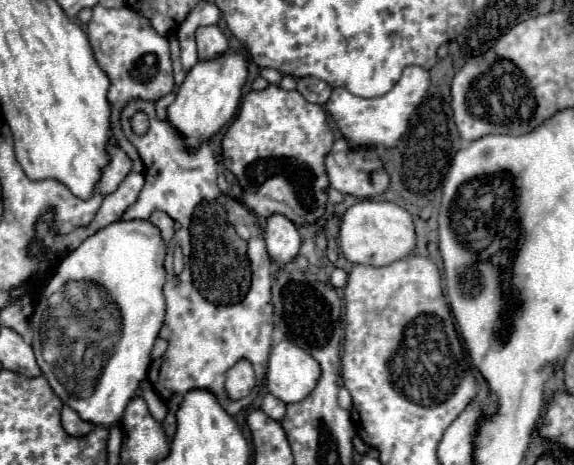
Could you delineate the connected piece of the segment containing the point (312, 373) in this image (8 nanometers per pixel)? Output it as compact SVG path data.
M289 340L271 348L267 364L267 388L285 404L301 402L317 386L321 368L313 356Z

